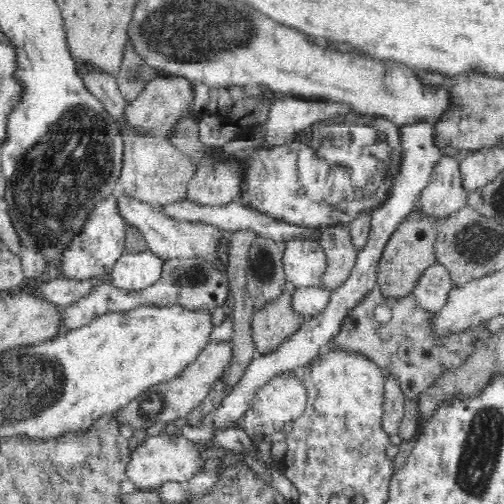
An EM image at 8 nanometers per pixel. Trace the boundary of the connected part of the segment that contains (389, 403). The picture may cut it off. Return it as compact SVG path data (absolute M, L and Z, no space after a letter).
M392 376L386 377L385 388L385 404L381 427L385 435L390 437L399 434L400 424L407 404L395 378Z

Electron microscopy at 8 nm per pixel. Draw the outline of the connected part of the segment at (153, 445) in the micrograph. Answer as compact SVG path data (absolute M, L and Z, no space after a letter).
M158 428L149 433L142 443L129 452L125 466L125 476L140 491L156 490L163 482L178 481L187 483L196 472L203 470L199 445L181 434L168 435Z

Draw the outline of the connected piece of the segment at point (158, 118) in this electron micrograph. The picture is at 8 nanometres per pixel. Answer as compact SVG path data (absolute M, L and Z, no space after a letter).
M154 76L148 79L138 94L126 102L122 111L122 126L126 124L146 136L167 139L176 128L175 124L192 110L192 86L192 82L180 77Z

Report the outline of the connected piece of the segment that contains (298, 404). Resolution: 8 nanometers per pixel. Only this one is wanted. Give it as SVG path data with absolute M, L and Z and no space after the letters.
M296 373L280 374L265 382L254 394L254 398L240 420L240 427L254 443L284 441L293 422L305 411L307 388Z

